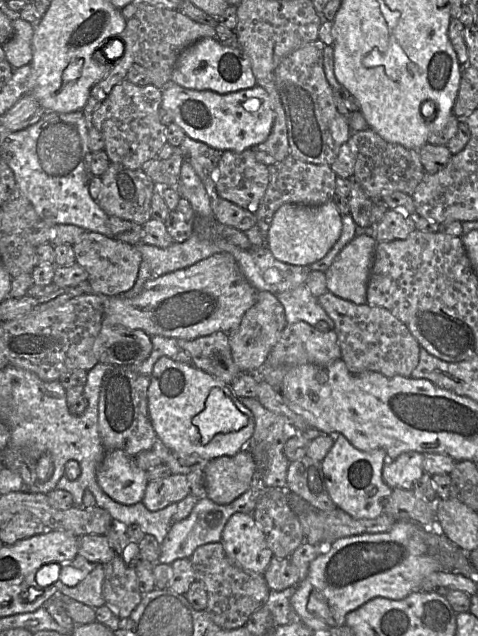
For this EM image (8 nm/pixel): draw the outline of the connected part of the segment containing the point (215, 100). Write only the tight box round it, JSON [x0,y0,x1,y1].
[161,82,276,152]

